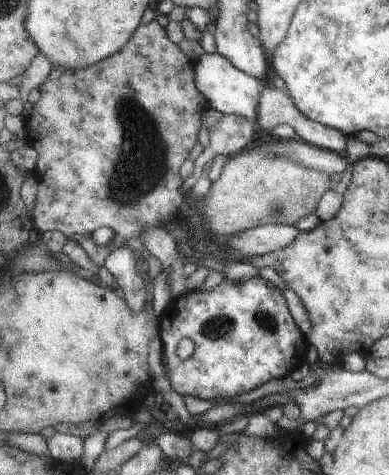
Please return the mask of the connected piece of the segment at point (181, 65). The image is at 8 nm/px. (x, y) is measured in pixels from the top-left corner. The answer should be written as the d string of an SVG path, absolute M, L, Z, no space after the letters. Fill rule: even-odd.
M152 19L146 24L140 24L134 34L128 38L128 42L112 56L91 64L83 69L75 71L58 70L56 67L51 67L48 77L37 88L40 92L40 97L36 102L31 104L30 115L25 121L25 142L36 150L37 158L35 166L32 169L34 175L38 176L37 193L33 201L34 208L30 212L30 222L34 224L34 234L43 233L45 230L58 230L64 234L65 238L70 238L82 247L86 252L88 260L95 266L100 268L103 266L105 256L112 252L116 247L120 247L122 241L139 236L139 232L147 226L158 227L160 222L175 219L178 215L178 206L181 203L182 196L178 192L182 178L179 175L178 169L181 162L188 158L188 153L194 144L196 144L198 130L200 130L200 114L202 110L207 108L205 100L196 90L193 81L193 61L187 58L179 49L178 46L168 40L164 29ZM106 226L110 228L114 234L104 246L96 246L90 238L93 230Z

